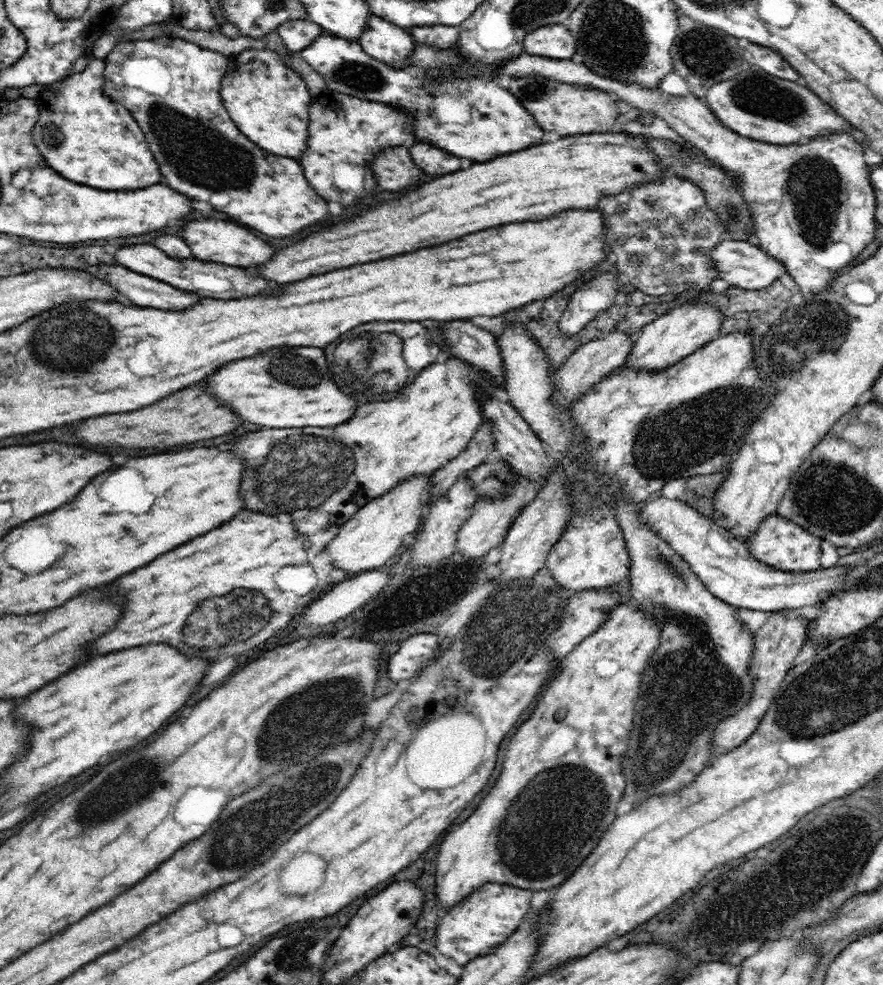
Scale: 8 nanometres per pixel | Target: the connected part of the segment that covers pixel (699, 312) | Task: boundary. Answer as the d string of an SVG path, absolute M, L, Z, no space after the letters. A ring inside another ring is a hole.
M710 304L674 306L644 326L640 337L633 342L631 353L624 366L651 370L652 372L675 366L682 358L686 358L698 348L702 348L710 340L718 338L721 334L722 316L721 310L712 308Z

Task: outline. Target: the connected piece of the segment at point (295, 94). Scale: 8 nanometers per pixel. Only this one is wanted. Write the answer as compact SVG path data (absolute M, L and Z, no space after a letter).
M263 46L246 48L236 55L231 55L228 57L227 63L227 71L220 84L220 94L228 114L236 122L236 126L252 142L256 142L264 152L282 157L300 158L306 150L309 108L313 103L313 97L302 76L290 68L289 64L283 63L283 56Z

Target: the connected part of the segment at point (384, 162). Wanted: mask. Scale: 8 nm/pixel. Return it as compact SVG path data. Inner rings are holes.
M394 146L376 154L370 167L378 188L396 192L420 182L422 170L414 166L408 150L406 146Z

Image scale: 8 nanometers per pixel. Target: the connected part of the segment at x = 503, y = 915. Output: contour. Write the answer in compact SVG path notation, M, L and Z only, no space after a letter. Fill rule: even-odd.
M486 883L476 892L472 892L464 902L450 908L442 918L436 932L436 946L444 956L454 958L458 964L468 964L476 956L489 955L499 944L508 939L510 934L524 920L530 910L530 899L534 891L516 888L509 884Z

